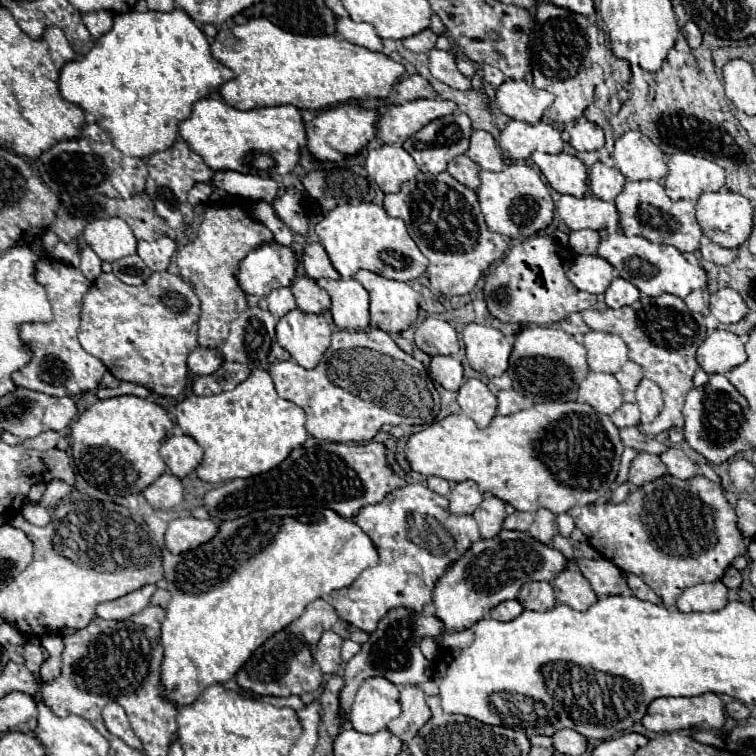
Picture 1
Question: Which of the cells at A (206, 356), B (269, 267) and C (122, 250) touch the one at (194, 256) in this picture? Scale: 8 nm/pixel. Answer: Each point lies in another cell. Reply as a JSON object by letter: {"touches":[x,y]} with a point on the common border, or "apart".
{"A":{"touches":[208,347]},"B":{"touches":[239,264]},"C":"apart"}

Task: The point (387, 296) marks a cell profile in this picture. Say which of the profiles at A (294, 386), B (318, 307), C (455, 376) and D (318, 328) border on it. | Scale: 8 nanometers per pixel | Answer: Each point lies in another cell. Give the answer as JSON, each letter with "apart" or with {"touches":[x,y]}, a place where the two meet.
{"A":{"touches":[383,330]},"B":"apart","C":"apart","D":"apart"}

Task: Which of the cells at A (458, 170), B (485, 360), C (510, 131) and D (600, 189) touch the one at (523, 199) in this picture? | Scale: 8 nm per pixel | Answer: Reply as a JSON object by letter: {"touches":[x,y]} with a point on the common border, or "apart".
{"A":{"touches":[480,181]},"B":"apart","C":{"touches":[515,161]},"D":"apart"}

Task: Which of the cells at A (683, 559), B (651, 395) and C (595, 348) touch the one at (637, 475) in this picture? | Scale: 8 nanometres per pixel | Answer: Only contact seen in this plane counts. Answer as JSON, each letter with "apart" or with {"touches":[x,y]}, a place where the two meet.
{"A":{"touches":[650,481]},"B":"apart","C":"apart"}

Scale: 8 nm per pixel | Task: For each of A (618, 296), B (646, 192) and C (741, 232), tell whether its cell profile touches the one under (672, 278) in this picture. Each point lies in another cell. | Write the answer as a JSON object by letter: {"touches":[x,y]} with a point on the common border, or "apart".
{"A":{"touches":[630,282]},"B":{"touches":[654,242]},"C":"apart"}

